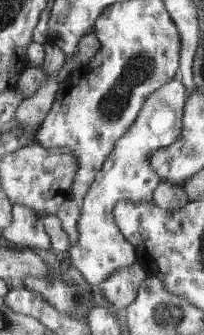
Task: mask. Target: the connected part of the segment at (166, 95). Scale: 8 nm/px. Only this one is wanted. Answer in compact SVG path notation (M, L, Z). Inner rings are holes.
M180 75L150 95L138 119L118 141L114 152L107 158L106 164L84 197L78 221L79 239L77 243L73 241L68 253L71 264L89 284L99 286L115 270L139 262L138 249L123 235L114 211L121 201L143 204L153 199L154 191L163 179L159 172L151 169L150 159L155 151L170 147L182 136L187 100L187 86L182 82Z

